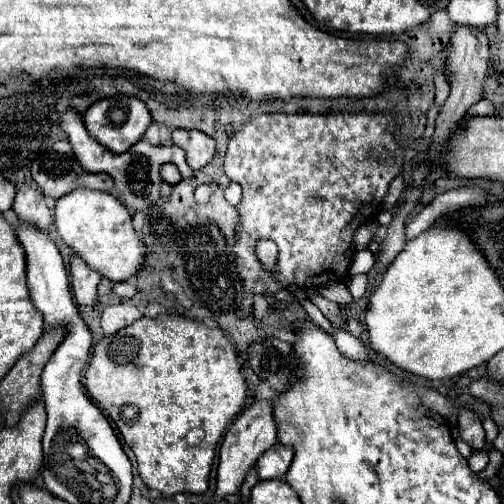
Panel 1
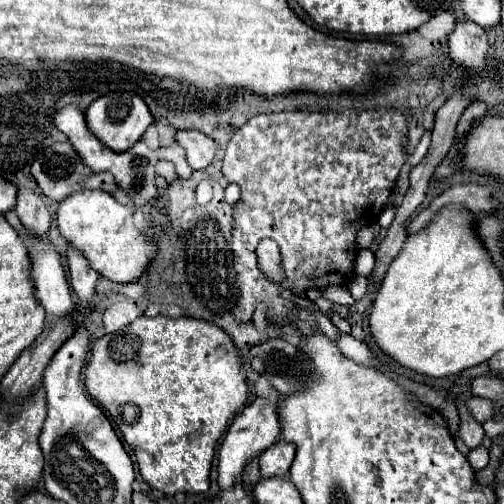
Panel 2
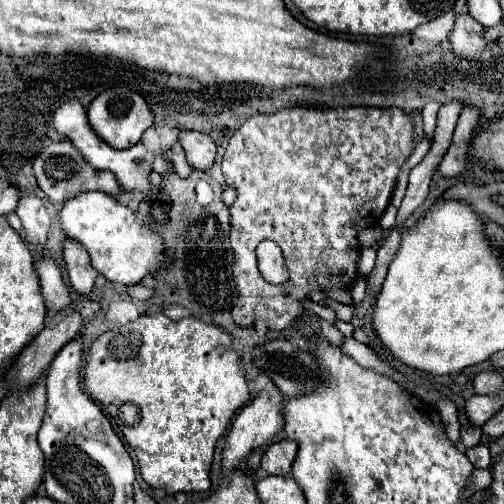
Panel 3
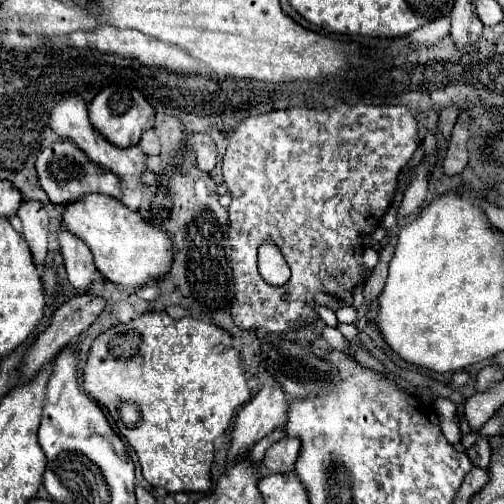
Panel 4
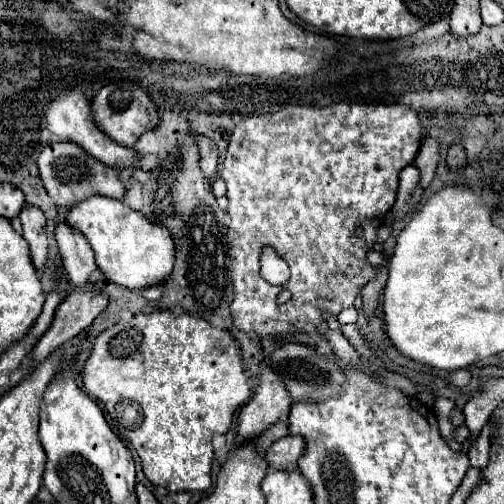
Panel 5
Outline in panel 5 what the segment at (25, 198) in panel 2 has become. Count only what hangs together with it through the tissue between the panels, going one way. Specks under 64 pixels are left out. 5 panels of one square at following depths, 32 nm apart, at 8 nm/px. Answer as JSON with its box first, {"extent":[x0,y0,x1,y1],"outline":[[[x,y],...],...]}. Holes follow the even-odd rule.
{"extent":[20,206,48,272],"outline":[[[26,206],[20,212],[20,220],[24,226],[22,236],[26,238],[26,242],[30,244],[30,258],[32,264],[38,272],[42,272],[44,262],[46,262],[46,248],[48,248],[48,240],[46,240],[46,218],[38,208]]]}

